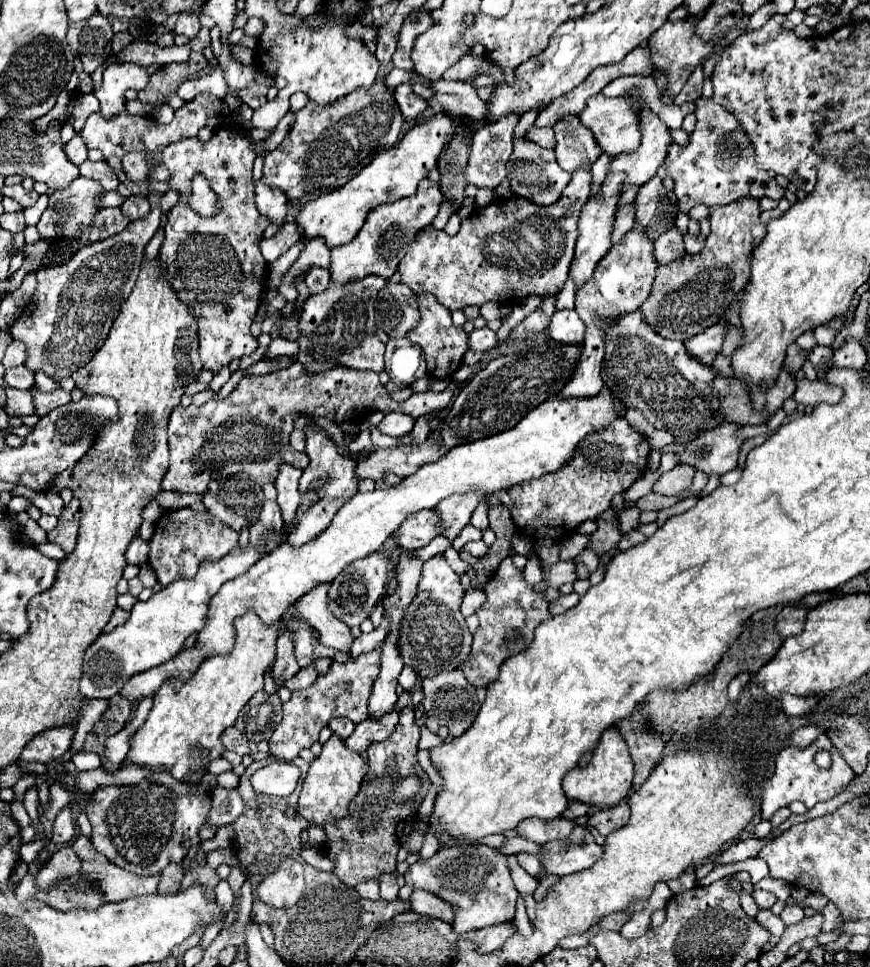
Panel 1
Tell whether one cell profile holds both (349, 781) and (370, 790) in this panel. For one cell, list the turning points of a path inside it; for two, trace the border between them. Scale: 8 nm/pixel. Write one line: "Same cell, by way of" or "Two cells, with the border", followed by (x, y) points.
Two cells, with the border (322, 825), (334, 823), (337, 819), (346, 817), (348, 808), (353, 799), (358, 795), (362, 780), (368, 773), (369, 766), (367, 761)

